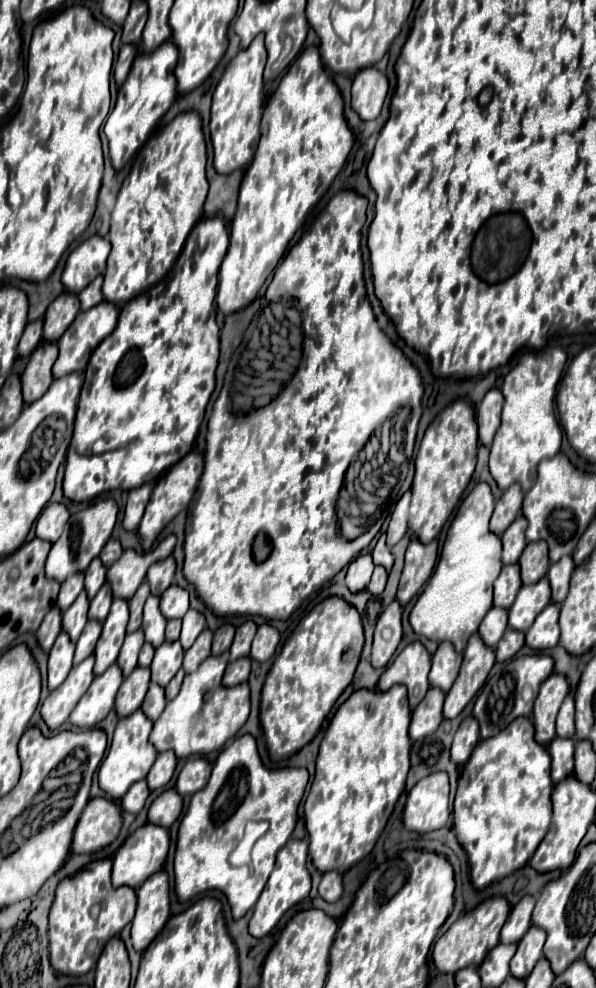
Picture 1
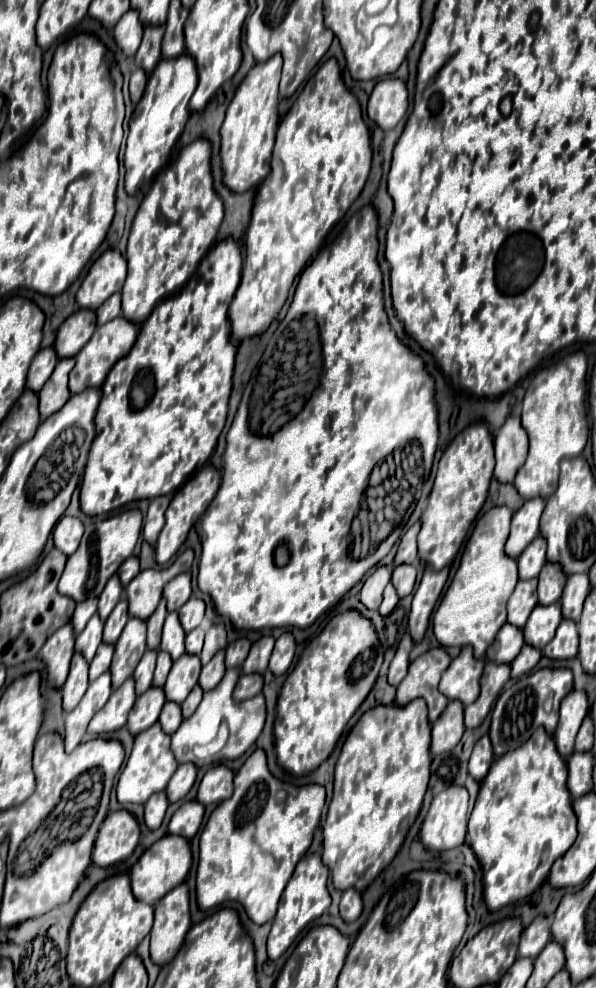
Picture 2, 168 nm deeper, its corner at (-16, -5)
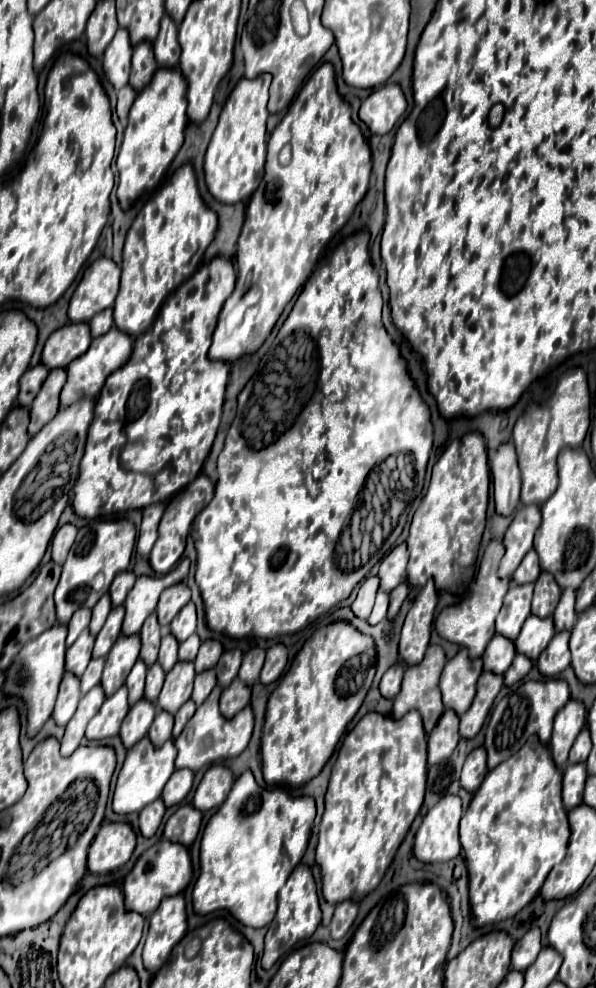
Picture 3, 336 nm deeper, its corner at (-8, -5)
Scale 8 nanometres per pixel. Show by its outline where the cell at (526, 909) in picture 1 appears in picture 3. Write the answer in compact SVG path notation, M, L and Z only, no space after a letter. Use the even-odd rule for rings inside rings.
M532 927L522 939L516 941L514 945L514 951L512 951L512 969L518 969L518 971L526 971L526 967L530 967L538 953L542 949L542 943L540 943L540 929L538 927Z

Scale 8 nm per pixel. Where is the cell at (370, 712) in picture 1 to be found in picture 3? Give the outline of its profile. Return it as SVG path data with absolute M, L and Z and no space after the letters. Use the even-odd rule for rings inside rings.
M412 709L400 721L376 711L366 713L356 727L344 737L338 759L332 767L330 785L326 791L326 811L320 823L316 863L322 869L322 893L332 905L340 901L360 901L384 877L394 859L398 845L418 815L426 789L426 733L420 713Z

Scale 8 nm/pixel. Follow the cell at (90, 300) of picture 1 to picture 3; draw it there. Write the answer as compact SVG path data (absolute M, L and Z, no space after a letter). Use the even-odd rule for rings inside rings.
M104 309L104 313L98 313L98 315L96 315L96 317L92 317L92 321L90 321L92 337L104 335L104 333L106 333L112 325L114 325L114 319L112 319L112 309Z

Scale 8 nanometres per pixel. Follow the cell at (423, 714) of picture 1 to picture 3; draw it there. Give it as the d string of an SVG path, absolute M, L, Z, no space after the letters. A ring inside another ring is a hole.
M446 709L436 723L436 729L432 729L432 733L428 735L428 765L448 759L458 741L458 715L452 709Z

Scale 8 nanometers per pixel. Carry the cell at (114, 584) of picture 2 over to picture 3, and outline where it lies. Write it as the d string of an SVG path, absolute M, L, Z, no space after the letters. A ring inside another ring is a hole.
M104 593L104 595L100 597L100 601L98 601L98 603L94 605L94 609L92 609L92 621L90 621L90 633L92 633L92 635L98 635L98 631L102 629L106 617L108 617L108 613L110 613L110 609L112 609L110 595Z

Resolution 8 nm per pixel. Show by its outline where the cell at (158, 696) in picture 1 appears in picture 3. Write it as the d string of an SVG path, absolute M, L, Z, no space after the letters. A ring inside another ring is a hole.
M166 711L156 713L156 719L148 731L148 737L152 739L152 743L156 747L160 747L164 741L172 739L172 723L174 723L174 719L170 713L166 713Z

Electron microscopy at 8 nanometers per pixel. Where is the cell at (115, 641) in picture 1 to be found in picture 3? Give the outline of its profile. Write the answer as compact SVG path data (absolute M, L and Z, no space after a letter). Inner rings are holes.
M120 635L120 641L116 641L116 645L112 645L112 653L108 653L106 667L102 673L102 689L108 697L124 685L130 669L134 667L136 659L138 659L138 653L140 653L138 635L132 635L132 637Z

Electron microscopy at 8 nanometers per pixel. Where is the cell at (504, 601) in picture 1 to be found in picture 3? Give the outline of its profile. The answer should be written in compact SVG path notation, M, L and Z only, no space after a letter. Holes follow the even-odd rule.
M512 585L504 597L504 605L496 617L496 633L516 639L520 633L522 623L530 615L530 601L532 601L534 585Z

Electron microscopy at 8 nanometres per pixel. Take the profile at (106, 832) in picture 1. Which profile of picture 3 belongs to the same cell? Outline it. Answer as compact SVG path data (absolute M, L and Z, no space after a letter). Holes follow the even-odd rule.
M102 823L88 851L90 873L110 873L122 867L136 847L136 835L128 823Z

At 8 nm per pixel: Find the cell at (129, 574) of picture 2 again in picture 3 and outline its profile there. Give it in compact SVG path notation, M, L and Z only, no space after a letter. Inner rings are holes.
M124 571L124 573L118 573L110 585L110 597L112 597L112 607L118 607L124 603L128 591L132 589L136 581L136 575L132 571Z

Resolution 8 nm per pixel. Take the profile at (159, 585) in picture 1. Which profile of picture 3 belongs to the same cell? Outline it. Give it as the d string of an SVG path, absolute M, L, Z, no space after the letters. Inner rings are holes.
M186 583L180 585L172 585L168 589L164 589L164 593L160 595L156 613L158 613L158 621L162 627L168 627L170 621L174 619L174 615L190 601L190 589L186 587Z

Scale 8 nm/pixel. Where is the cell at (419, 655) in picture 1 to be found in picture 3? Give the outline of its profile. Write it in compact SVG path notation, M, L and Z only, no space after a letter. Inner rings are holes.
M430 645L422 663L412 665L404 673L402 689L394 697L392 717L400 719L410 709L420 711L424 719L424 729L430 733L440 719L444 705L438 691L438 677L444 669L446 655L440 645Z

